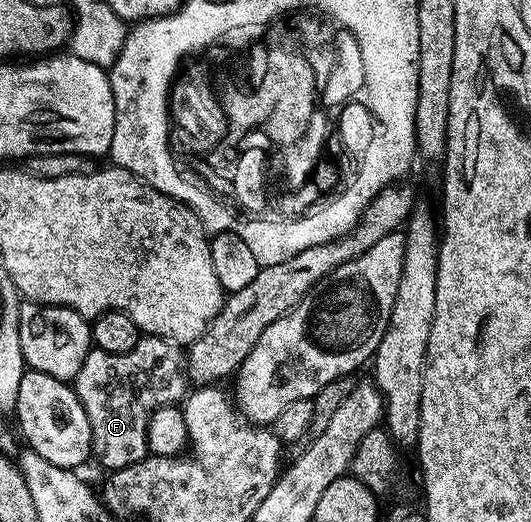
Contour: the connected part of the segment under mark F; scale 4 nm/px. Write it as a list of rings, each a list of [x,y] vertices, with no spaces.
[[[158,335],[140,337],[137,345],[120,355],[108,351],[93,349],[85,357],[73,386],[85,413],[89,417],[91,430],[91,450],[94,458],[107,467],[108,472],[119,471],[146,459],[149,452],[147,447],[147,426],[151,415],[161,407],[182,404],[189,394],[189,380],[185,366],[185,355],[176,344],[169,339],[160,339]]]

